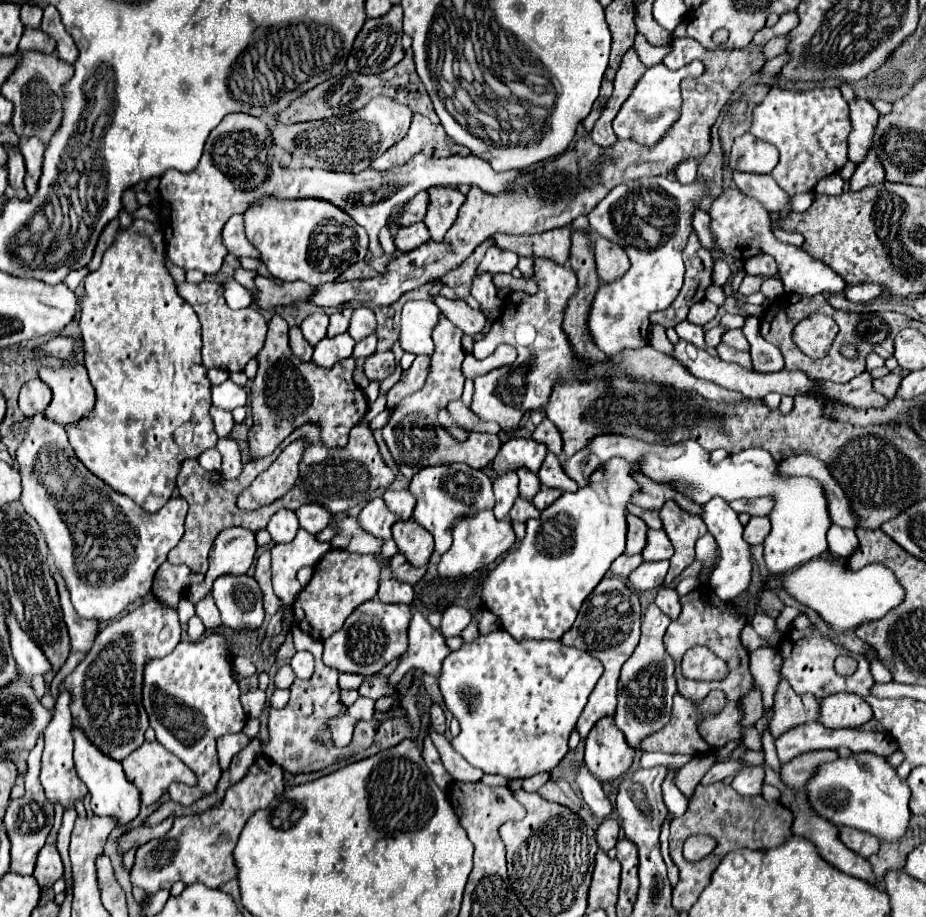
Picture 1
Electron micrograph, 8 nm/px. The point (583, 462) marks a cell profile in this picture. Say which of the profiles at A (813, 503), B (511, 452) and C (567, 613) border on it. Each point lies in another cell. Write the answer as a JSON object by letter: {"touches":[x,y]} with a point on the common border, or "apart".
{"A":{"touches":[594,454]},"B":"apart","C":{"touches":[590,474]}}

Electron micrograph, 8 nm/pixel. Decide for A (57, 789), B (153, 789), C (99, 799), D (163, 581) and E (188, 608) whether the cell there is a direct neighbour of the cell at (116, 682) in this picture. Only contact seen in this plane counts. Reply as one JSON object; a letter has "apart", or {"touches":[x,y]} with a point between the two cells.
{"A":{"touches":[70,702]},"B":{"touches":[133,749]},"C":{"touches":[95,744]},"D":{"touches":[165,602]},"E":{"touches":[178,615]}}

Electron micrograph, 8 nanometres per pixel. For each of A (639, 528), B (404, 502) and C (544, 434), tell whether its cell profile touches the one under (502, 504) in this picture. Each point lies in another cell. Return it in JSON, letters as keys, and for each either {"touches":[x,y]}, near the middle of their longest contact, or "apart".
{"A":"apart","B":"apart","C":"apart"}

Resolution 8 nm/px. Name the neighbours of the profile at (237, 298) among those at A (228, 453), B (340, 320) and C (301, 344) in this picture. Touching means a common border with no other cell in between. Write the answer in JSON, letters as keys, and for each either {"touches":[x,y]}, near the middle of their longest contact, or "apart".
{"A":"apart","B":"apart","C":"apart"}

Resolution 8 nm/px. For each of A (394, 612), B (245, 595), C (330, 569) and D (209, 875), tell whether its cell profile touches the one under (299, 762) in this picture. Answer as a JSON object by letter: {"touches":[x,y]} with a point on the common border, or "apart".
{"A":{"touches":[326,662]},"B":"apart","C":{"touches":[307,633]},"D":{"touches":[274,762]}}

